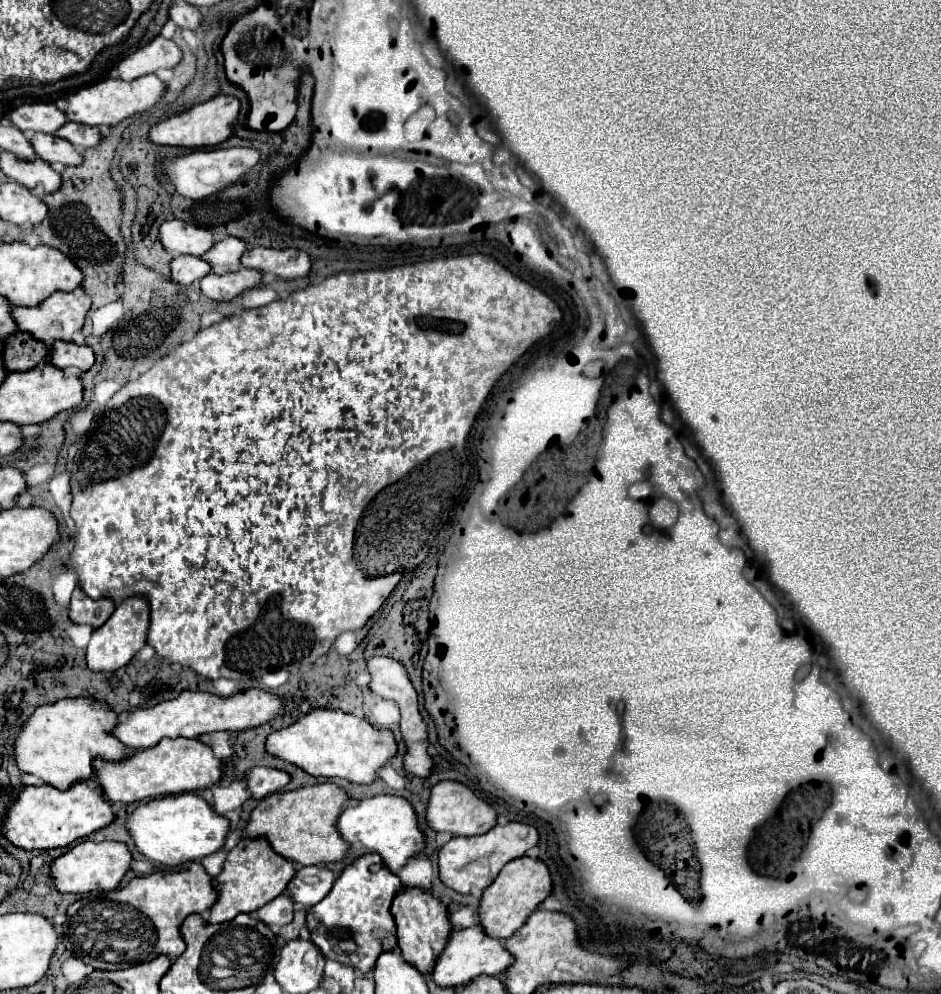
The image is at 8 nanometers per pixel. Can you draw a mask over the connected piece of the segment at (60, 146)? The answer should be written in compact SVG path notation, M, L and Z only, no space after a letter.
M33 133L29 135L29 143L33 145L33 151L37 157L41 157L47 163L63 163L63 165L79 165L81 163L81 151L77 151L69 141L49 135L49 133Z

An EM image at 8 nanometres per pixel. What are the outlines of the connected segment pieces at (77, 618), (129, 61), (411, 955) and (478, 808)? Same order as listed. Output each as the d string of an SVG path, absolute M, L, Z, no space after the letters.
M75 587L71 595L71 605L69 605L69 619L77 625L89 625L93 629L99 629L115 611L113 601L109 599L89 599L81 593L79 587Z
M157 35L145 47L117 61L115 67L123 81L133 81L141 75L155 73L157 69L173 69L175 65L179 65L179 61L181 61L179 47L173 41Z
M405 885L393 897L391 913L397 925L397 945L403 957L411 965L415 965L421 973L429 973L433 969L433 961L437 959L437 953L441 953L441 947L445 947L449 939L451 923L447 919L447 907L429 891Z
M441 781L431 789L425 819L433 831L449 831L453 835L483 835L495 825L495 811L491 805L473 795L469 787L457 781Z

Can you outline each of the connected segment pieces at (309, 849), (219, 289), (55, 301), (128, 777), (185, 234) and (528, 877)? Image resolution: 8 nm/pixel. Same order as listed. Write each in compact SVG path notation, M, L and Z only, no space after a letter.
M333 783L267 795L251 811L241 837L263 837L275 853L301 865L325 865L331 861L339 861L345 857L349 845L345 845L337 829L333 829L333 821L337 821L337 813L341 813L341 807L347 799L349 797L341 797L339 789Z
M241 267L237 273L215 275L209 273L201 279L201 293L213 301L231 301L235 295L243 293L245 289L257 287L261 283L261 273L255 269Z
M75 289L71 293L57 291L51 297L47 297L45 301L41 301L41 305L37 305L37 307L13 307L11 317L17 323L19 331L25 331L25 333L33 335L35 339L49 345L57 339L71 341L71 335L83 327L83 321L85 321L85 315L89 309L91 309L91 297L83 289Z
M161 739L157 745L135 751L123 761L103 761L93 759L95 777L103 789L109 803L135 803L143 799L153 799L165 793L197 791L215 785L221 779L221 761L213 757L209 745L195 739Z
M173 219L161 223L159 241L163 249L173 255L201 255L205 249L213 247L213 233Z
M519 857L509 861L497 879L483 891L479 901L479 919L485 935L493 939L507 939L513 935L513 929L519 929L529 917L531 911L537 909L537 905L551 893L551 875L549 869L539 861L531 857Z

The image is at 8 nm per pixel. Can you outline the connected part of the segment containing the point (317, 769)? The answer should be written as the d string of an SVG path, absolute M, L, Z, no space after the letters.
M317 707L317 709L311 709L307 715L299 717L293 725L271 733L265 741L265 749L269 755L279 757L287 763L293 763L313 777L327 777L327 779L339 777L339 779L347 779L351 783L369 783L377 777L377 769L383 767L395 755L397 745L395 745L393 733L389 729L375 729L369 725L367 719L355 717L351 713L343 713L339 709Z

